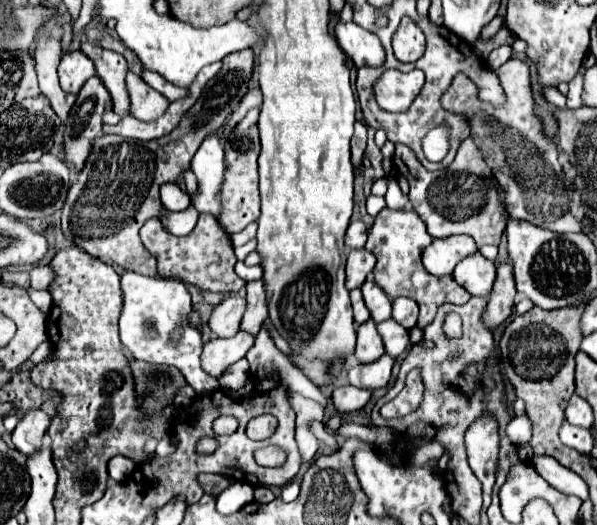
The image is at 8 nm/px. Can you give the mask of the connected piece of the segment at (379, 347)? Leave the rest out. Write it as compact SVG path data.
M373 320L361 324L357 328L357 350L355 350L355 358L361 364L369 364L373 360L379 360L383 356L383 340L377 332L377 326Z

